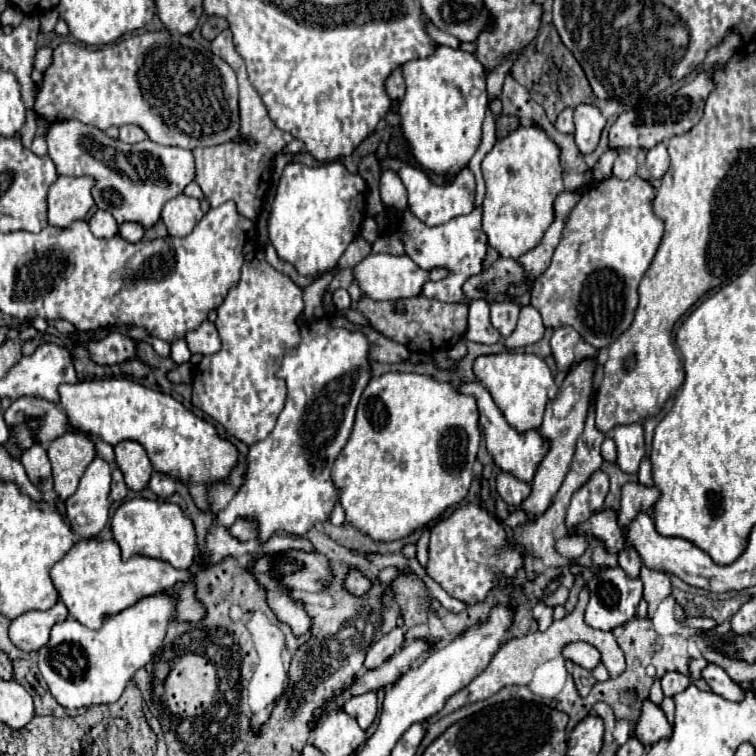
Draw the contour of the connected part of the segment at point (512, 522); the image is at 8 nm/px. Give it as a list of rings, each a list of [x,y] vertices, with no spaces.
[[[518,507],[518,509],[516,509],[516,511],[514,511],[514,513],[512,513],[512,515],[506,519],[506,525],[510,525],[512,529],[516,529],[518,525],[526,523],[526,521],[528,521],[528,517],[530,517],[530,515],[528,515],[528,513],[526,513],[522,507]]]

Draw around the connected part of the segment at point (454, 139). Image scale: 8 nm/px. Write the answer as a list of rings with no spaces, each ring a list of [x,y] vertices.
[[[438,45],[430,57],[404,63],[402,73],[406,81],[406,95],[400,103],[400,119],[402,119],[400,125],[402,125],[404,137],[412,147],[412,155],[416,163],[434,173],[458,173],[462,167],[468,165],[482,137],[482,121],[488,109],[484,67],[472,57],[472,53]]]

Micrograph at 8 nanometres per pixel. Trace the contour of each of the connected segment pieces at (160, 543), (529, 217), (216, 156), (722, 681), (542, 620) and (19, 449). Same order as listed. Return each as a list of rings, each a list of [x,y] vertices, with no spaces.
[[[144,497],[124,501],[114,511],[110,527],[112,527],[114,541],[120,545],[124,561],[134,555],[144,555],[144,557],[166,561],[176,569],[188,569],[194,563],[196,557],[194,525],[176,503],[168,503],[162,499],[152,501]]]
[[[520,125],[496,141],[482,161],[482,173],[486,181],[482,229],[488,235],[488,243],[502,257],[518,259],[538,245],[546,227],[554,221],[554,199],[564,189],[560,147],[542,127]]]
[[[224,29],[214,41],[212,41],[212,51],[214,55],[226,59],[230,67],[238,75],[240,83],[240,133],[244,141],[226,141],[222,145],[214,147],[196,147],[194,159],[196,159],[196,183],[204,191],[204,197],[210,201],[210,207],[218,207],[226,201],[234,201],[238,205],[238,213],[256,219],[262,209],[264,195],[270,187],[270,175],[268,175],[268,165],[270,161],[294,139],[290,133],[274,127],[274,121],[268,115],[268,109],[254,89],[254,85],[248,79],[244,59],[238,55],[234,41],[232,41],[232,31]]]
[[[708,665],[704,671],[702,671],[702,679],[710,685],[710,689],[716,693],[716,695],[722,695],[724,699],[728,701],[742,701],[746,691],[730,679],[730,675],[718,667],[718,665]]]
[[[539,601],[531,612],[539,625],[538,630],[541,632],[546,631],[553,622],[553,608],[548,607],[544,601]]]
[[[32,417],[18,425],[10,425],[10,439],[4,443],[4,449],[10,453],[10,457],[20,459],[24,451],[36,445],[38,429],[40,429],[40,417]]]

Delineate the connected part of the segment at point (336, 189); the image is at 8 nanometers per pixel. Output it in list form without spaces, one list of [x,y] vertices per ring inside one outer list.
[[[338,161],[320,167],[288,163],[282,171],[268,219],[270,241],[278,257],[290,263],[302,277],[316,279],[332,269],[360,231],[364,219],[364,191],[364,179],[348,173]]]

